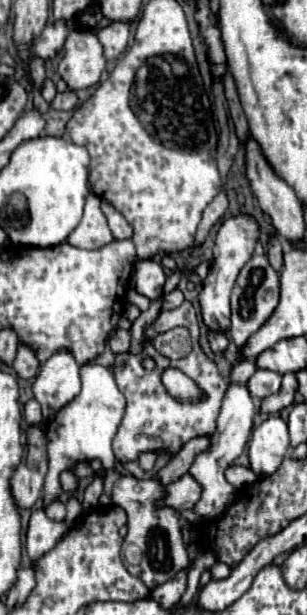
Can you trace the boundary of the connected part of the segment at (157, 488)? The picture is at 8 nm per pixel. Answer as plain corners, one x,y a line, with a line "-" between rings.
134,476
118,478
112,490
112,502
126,510
128,514
128,534
122,544
122,560
126,570
140,578
150,590
166,580
174,578
180,570
190,566
188,552
184,550
184,540
180,532
180,514
170,506
156,506
158,500
166,496
166,486
156,480
140,480

